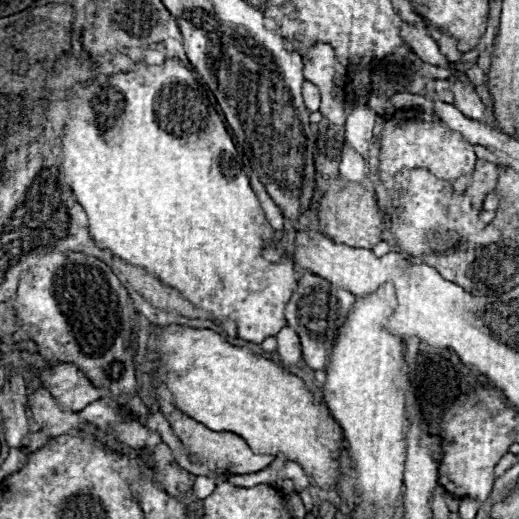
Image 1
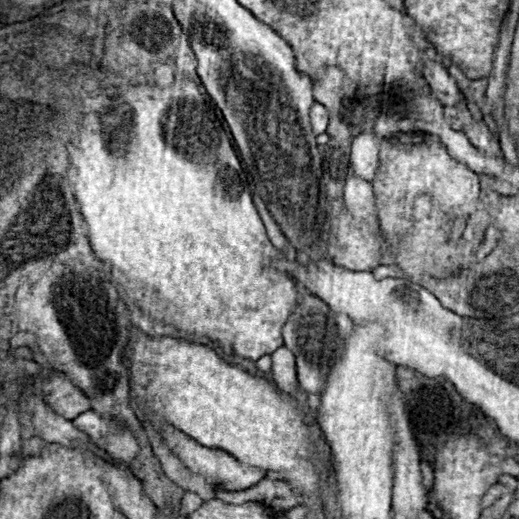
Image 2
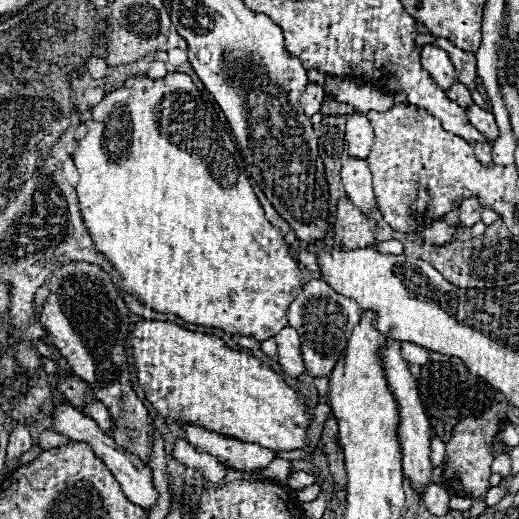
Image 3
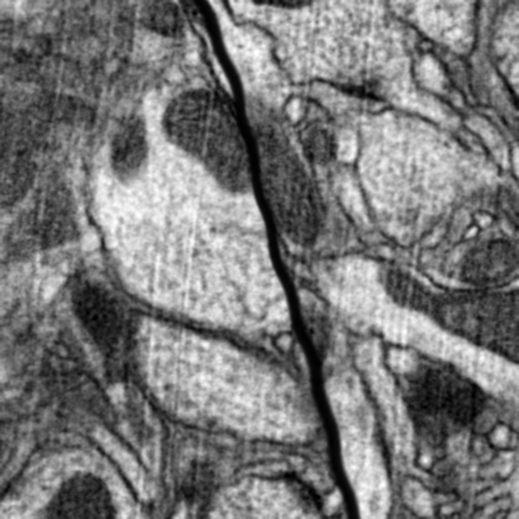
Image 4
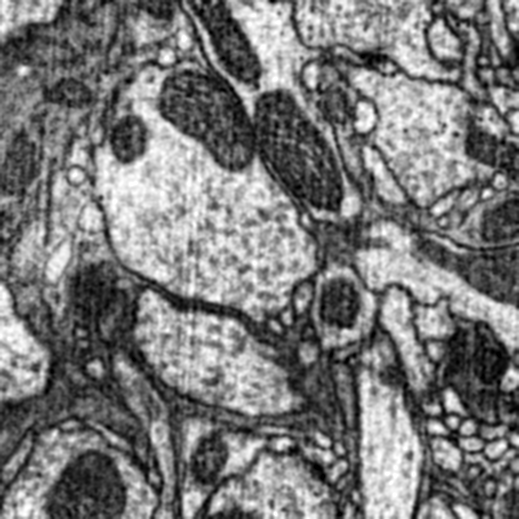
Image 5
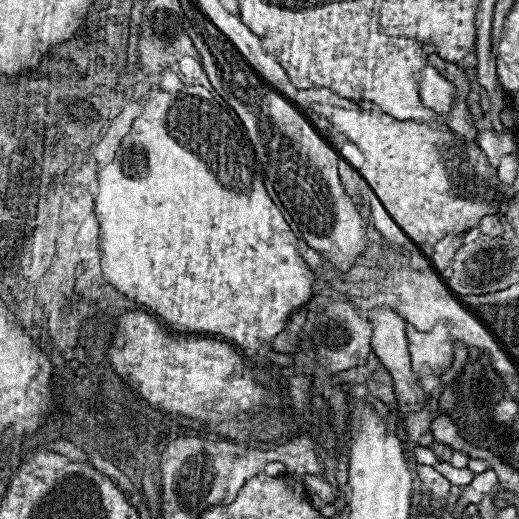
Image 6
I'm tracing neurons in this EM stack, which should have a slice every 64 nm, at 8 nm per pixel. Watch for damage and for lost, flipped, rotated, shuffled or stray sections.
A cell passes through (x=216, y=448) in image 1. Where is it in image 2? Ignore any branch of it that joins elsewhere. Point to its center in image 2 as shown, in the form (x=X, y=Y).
(x=220, y=469)

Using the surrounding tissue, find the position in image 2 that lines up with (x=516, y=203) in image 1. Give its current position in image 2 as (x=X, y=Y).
(x=518, y=234)

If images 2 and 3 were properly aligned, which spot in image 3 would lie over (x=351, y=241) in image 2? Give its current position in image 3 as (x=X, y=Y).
(x=350, y=219)

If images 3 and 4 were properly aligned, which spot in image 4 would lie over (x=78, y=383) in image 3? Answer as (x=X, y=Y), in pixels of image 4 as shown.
(x=86, y=380)

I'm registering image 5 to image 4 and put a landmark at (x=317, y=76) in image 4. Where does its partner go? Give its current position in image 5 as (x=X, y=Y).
(x=334, y=39)

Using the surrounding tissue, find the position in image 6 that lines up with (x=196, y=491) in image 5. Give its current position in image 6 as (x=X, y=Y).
(x=181, y=517)

